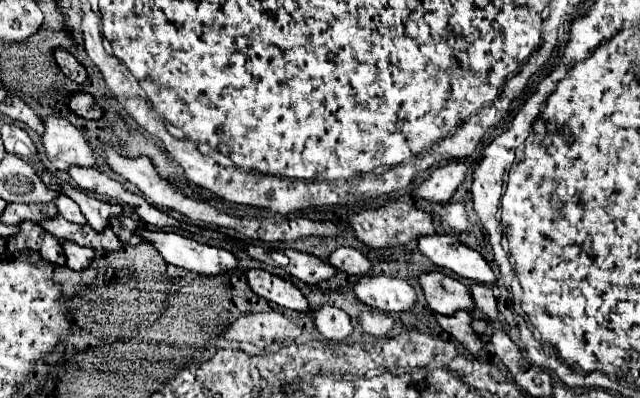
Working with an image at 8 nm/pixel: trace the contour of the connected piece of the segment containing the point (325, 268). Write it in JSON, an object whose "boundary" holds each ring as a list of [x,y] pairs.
{"boundary":[[[285,249],[283,253],[289,257],[289,265],[285,267],[285,271],[289,275],[301,279],[303,283],[315,285],[325,279],[331,279],[337,273],[335,267],[331,267],[329,263],[325,263],[323,259],[319,259],[311,253],[301,253],[301,251],[293,251],[293,249]]]}

